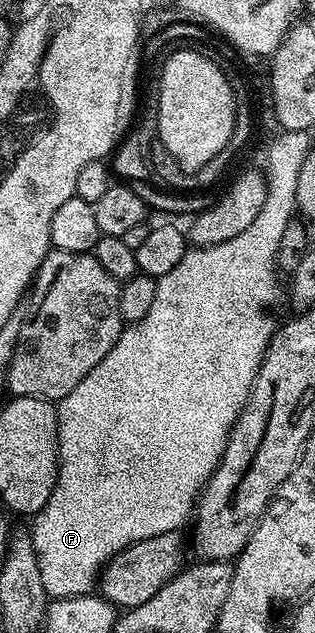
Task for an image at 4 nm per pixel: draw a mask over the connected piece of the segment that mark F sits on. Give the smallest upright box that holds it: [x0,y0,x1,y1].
[32,202,292,600]

